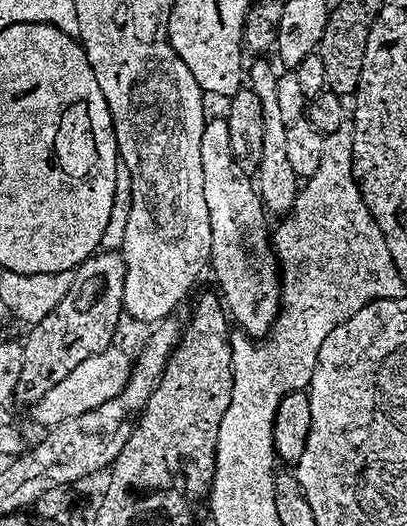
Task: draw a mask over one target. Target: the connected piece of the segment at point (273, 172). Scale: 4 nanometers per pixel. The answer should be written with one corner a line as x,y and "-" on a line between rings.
258,57
254,64
248,67
248,87
254,92
260,105
262,106
262,156
260,165
256,172
256,190
259,199
268,201
274,207
279,207
282,213
290,213
294,208
294,199
297,197
300,180
296,173
292,173
292,165
288,165
288,153
284,150
284,137
286,136
286,127
282,123
283,104
276,97
278,88
278,75
273,71
264,58

